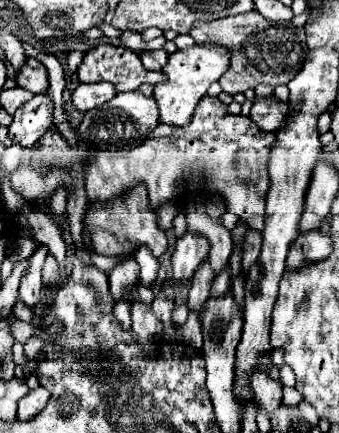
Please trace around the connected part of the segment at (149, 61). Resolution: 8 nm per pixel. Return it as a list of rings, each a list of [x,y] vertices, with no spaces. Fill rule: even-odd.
[[[151,50],[141,54],[141,62],[147,70],[161,70],[167,64],[167,58],[169,54],[165,50]]]

